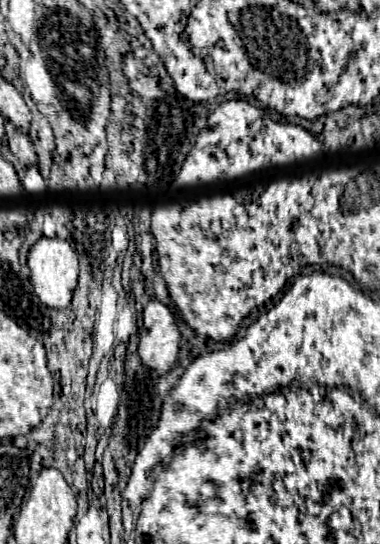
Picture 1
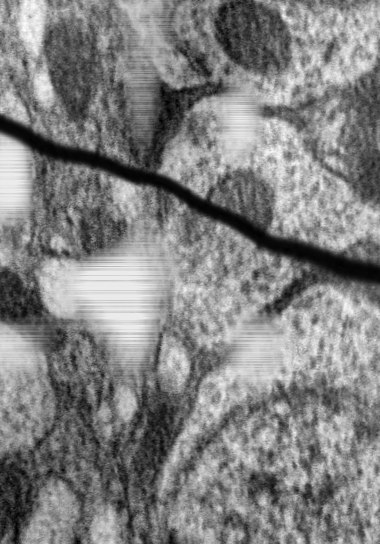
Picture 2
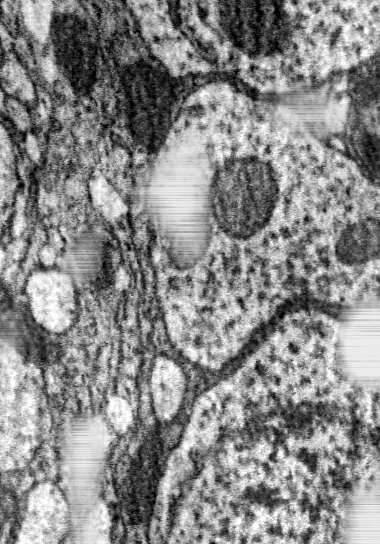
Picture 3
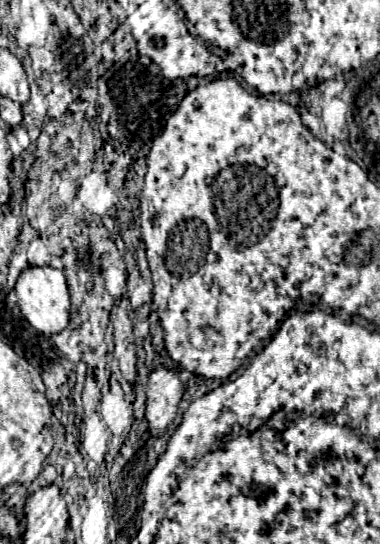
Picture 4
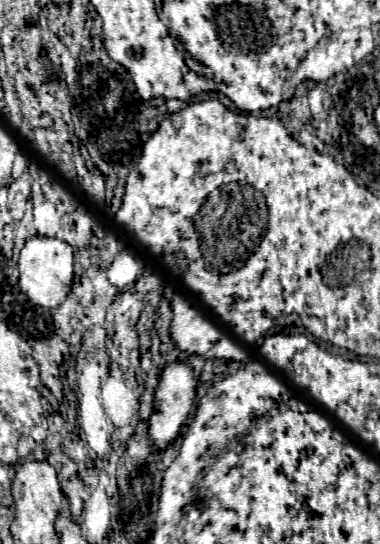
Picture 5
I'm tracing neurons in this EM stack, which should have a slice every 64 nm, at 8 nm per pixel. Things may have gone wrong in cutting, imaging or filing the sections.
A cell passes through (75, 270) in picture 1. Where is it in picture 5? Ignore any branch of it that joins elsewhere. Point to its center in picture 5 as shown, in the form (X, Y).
(47, 266)

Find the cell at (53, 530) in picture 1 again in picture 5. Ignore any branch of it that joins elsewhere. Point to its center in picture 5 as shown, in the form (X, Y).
(38, 493)

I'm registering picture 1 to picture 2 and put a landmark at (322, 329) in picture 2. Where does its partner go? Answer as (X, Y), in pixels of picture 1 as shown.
(312, 325)

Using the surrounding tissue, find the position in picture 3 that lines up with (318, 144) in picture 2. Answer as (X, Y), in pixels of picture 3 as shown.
(325, 126)

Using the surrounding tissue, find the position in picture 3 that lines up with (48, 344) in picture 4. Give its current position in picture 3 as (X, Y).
(51, 343)

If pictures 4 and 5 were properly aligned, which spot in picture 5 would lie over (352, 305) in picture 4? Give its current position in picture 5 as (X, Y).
(334, 328)

